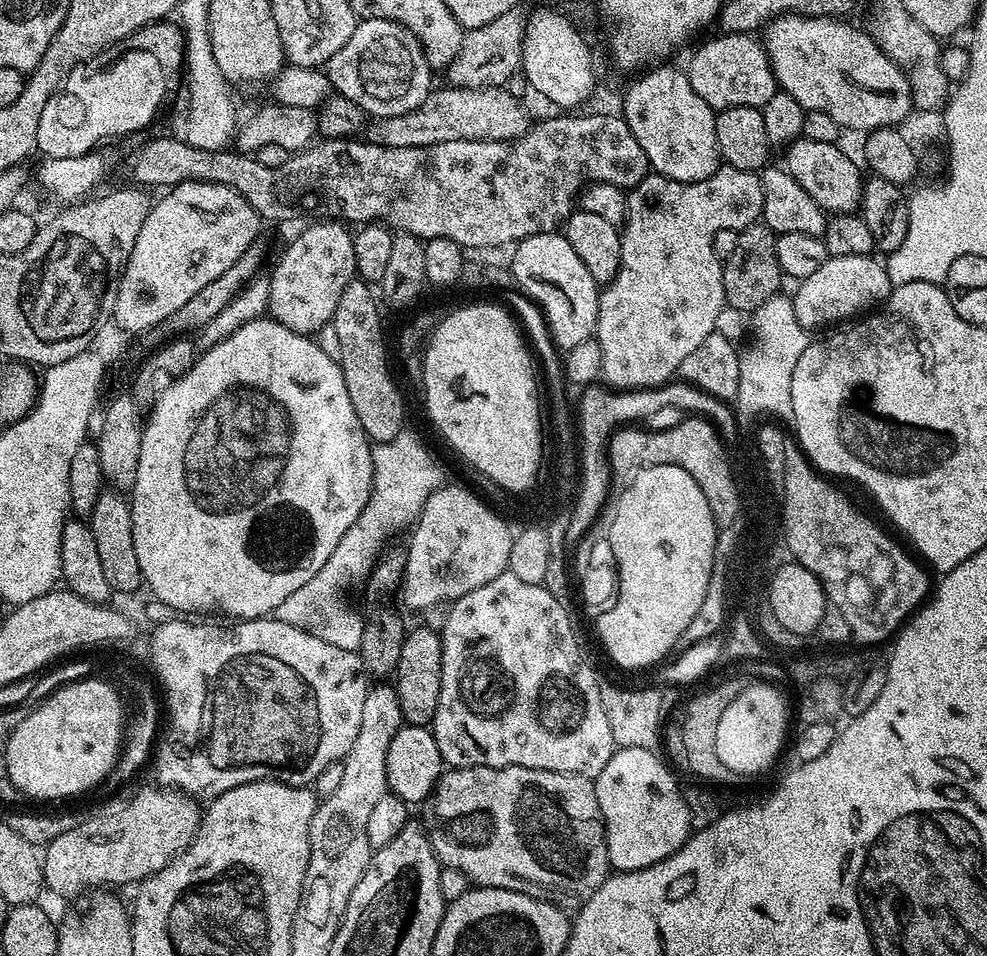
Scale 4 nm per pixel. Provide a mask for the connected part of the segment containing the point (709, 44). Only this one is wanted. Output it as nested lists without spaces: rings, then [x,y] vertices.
[[[716,34],[693,54],[686,71],[690,86],[713,110],[736,106],[763,110],[778,90],[771,60],[763,43],[752,34]]]

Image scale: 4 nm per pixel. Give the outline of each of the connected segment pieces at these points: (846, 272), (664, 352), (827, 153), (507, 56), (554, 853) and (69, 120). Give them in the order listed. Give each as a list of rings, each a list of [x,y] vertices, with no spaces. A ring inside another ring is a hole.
[[[875,255],[829,256],[816,273],[799,281],[795,285],[796,292],[791,293],[791,298],[794,314],[798,314],[800,325],[809,330],[820,328],[823,324],[839,325],[883,305],[894,285],[888,277],[887,267],[881,261],[879,264],[876,259]]]
[[[721,166],[710,178],[699,180],[698,182],[678,182],[659,174],[649,174],[642,183],[636,185],[627,193],[628,211],[626,221],[622,226],[620,238],[620,268],[616,271],[616,277],[611,284],[603,285],[600,301],[598,302],[598,322],[594,339],[602,346],[602,380],[605,385],[616,390],[656,390],[667,385],[671,376],[675,377],[679,373],[682,362],[706,338],[710,333],[717,331],[720,315],[726,312],[726,301],[724,298],[724,265],[720,262],[713,262],[714,238],[722,230],[743,230],[749,228],[751,224],[757,223],[761,219],[762,210],[762,182],[755,172],[738,170]]]
[[[798,139],[787,145],[788,164],[786,171],[818,202],[828,214],[852,214],[860,207],[862,190],[864,189],[865,177],[860,176],[861,165],[851,160],[846,153],[840,149],[839,143],[814,142],[813,140]]]
[[[520,10],[507,12],[486,26],[465,31],[462,46],[454,62],[446,69],[447,83],[457,88],[498,88],[507,85],[507,80],[521,71],[526,23],[525,13],[522,13]]]
[[[522,766],[448,768],[433,788],[427,808],[426,831],[434,854],[441,865],[462,870],[473,885],[514,890],[559,904],[565,910],[576,910],[610,875],[608,839],[604,837],[596,786],[589,777],[576,772],[547,772]]]
[[[133,48],[127,51],[117,60],[116,67],[108,66],[98,71],[94,79],[86,68],[75,68],[61,84],[59,91],[46,102],[41,121],[38,122],[38,138],[36,139],[36,149],[40,154],[43,153],[43,157],[61,160],[86,156],[100,146],[98,145],[100,140],[132,134],[144,129],[155,118],[166,96],[168,73],[151,52]]]

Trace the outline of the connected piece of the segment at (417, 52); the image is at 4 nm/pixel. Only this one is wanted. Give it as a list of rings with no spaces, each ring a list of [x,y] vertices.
[[[364,18],[359,21],[351,35],[350,42],[334,58],[330,58],[326,65],[326,73],[333,89],[339,95],[345,96],[354,102],[369,117],[385,118],[387,116],[404,115],[422,106],[429,92],[434,88],[432,76],[434,70],[428,65],[428,58],[420,39],[406,26],[393,20],[374,20]]]

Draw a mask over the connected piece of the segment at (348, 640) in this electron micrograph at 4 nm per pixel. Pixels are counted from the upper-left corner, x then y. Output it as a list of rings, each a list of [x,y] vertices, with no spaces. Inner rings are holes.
[[[401,434],[385,444],[376,444],[372,450],[372,493],[362,510],[362,514],[346,530],[342,542],[334,548],[334,554],[326,558],[326,566],[301,586],[294,590],[282,606],[278,606],[275,615],[290,626],[304,628],[318,638],[330,642],[334,646],[342,646],[342,650],[351,652],[359,649],[362,642],[364,622],[361,613],[351,612],[344,601],[344,587],[348,584],[348,576],[367,577],[381,559],[380,551],[384,543],[395,532],[404,527],[415,525],[420,519],[420,511],[426,506],[430,494],[441,487],[440,464],[409,434]]]

